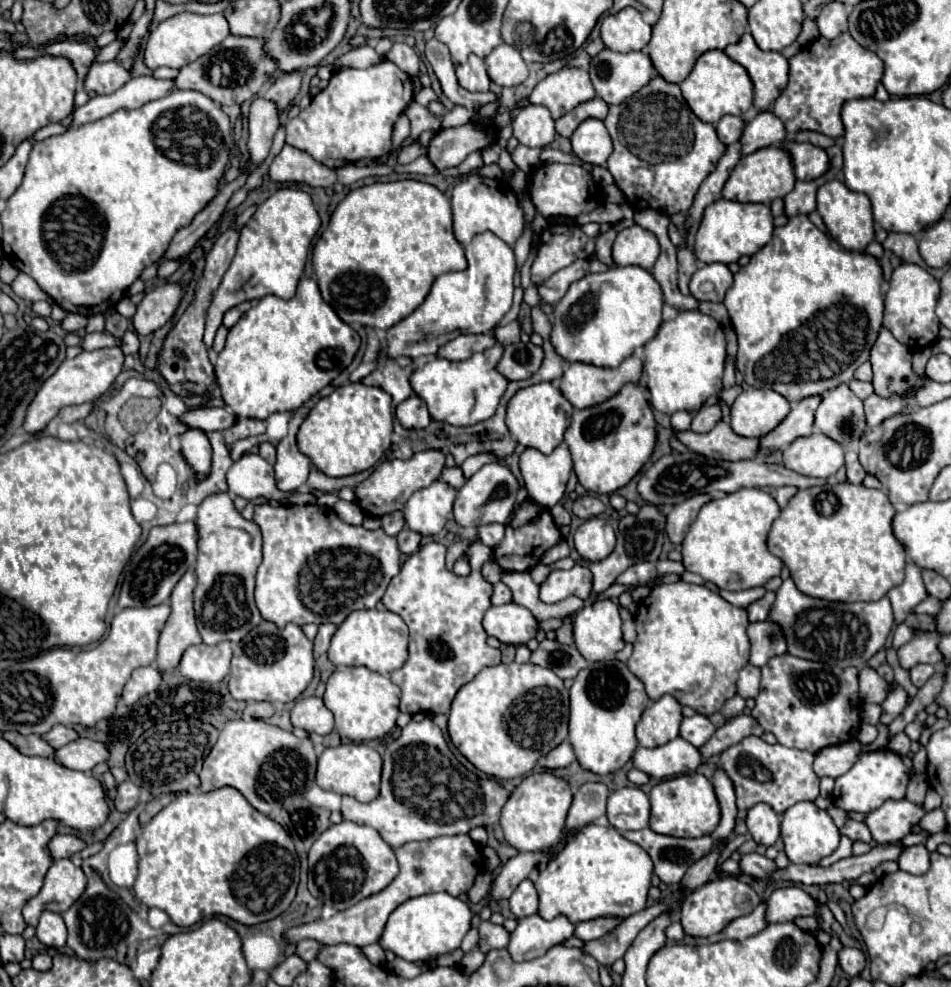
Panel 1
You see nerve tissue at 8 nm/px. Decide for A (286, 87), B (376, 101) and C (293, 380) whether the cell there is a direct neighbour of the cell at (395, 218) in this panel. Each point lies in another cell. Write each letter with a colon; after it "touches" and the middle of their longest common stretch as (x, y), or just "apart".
A: apart
B: apart
C: touches (333, 310)

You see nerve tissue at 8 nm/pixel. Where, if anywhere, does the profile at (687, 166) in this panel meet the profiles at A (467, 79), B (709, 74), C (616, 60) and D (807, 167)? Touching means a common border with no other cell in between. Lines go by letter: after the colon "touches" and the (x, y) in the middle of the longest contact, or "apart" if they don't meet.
A: apart
B: touches (691, 108)
C: touches (634, 93)
D: apart

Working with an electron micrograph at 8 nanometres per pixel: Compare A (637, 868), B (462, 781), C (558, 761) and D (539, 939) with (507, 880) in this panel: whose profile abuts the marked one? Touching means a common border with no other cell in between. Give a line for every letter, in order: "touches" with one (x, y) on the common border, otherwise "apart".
A: touches (547, 862)
B: apart
C: apart
D: apart

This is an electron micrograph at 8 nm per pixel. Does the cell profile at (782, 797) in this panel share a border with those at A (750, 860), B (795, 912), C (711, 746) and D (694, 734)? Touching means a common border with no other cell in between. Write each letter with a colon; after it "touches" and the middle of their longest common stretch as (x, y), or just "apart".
A: apart
B: apart
C: touches (739, 741)
D: apart

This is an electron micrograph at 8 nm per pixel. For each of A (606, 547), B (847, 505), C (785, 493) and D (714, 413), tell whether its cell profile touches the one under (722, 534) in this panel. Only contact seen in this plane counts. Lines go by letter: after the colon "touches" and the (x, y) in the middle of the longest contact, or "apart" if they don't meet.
A: apart
B: touches (767, 544)
C: touches (776, 501)
D: apart

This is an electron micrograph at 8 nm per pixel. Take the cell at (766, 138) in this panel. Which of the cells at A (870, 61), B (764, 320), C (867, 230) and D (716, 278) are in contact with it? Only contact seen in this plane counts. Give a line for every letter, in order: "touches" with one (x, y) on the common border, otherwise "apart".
A: touches (781, 121)
B: apart
C: apart
D: apart

